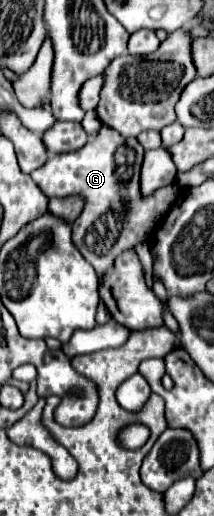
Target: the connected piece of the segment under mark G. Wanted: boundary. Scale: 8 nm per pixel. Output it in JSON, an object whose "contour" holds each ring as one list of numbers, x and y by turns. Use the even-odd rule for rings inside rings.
{"contour":[[102,126,98,136,84,148,54,156,48,160,48,164,44,164,44,168,30,174,44,196,80,196,84,200,84,210,72,224,72,240,82,256,94,266,98,278,112,270,114,260,124,250,132,250,148,240,156,220,168,212,180,194,180,188,170,184,150,196,142,196,142,156,144,148,136,144,136,138,122,138,120,134,112,132,112,128]]}

